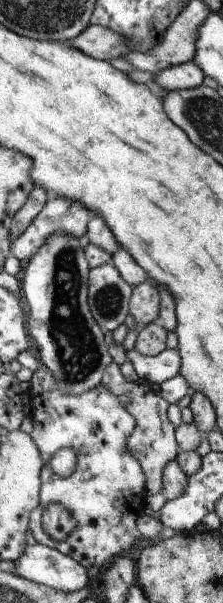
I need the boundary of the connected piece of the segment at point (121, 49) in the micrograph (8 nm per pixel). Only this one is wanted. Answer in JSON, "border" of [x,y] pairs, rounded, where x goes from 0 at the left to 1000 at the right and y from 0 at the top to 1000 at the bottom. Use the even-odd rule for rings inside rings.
{"border":[[[404,40],[314,73],[413,96],[462,101],[556,95],[583,86],[574,71],[534,53],[448,41]]]}

